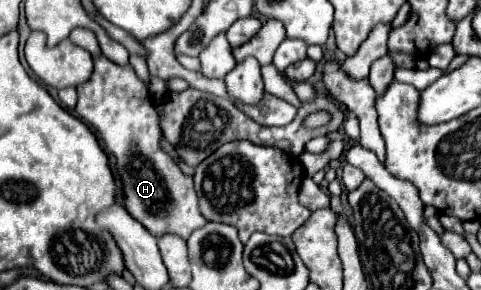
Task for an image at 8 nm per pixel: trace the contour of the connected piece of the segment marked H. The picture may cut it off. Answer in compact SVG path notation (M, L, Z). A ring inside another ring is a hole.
M94 56L92 76L78 88L76 116L100 134L104 146L116 158L116 172L122 180L124 208L156 238L176 234L184 240L206 224L198 210L198 196L192 178L184 176L172 156L160 148L162 130L148 86L136 76L130 64L118 66L106 56Z

